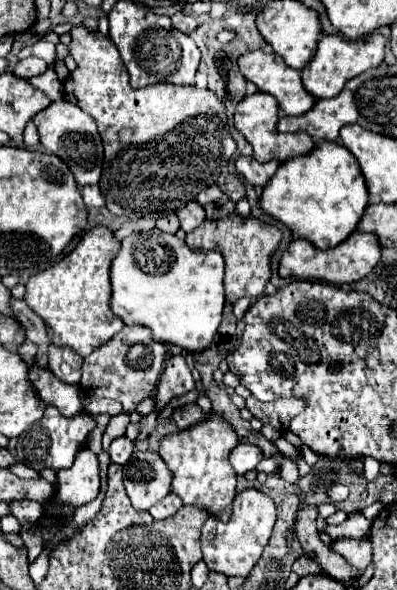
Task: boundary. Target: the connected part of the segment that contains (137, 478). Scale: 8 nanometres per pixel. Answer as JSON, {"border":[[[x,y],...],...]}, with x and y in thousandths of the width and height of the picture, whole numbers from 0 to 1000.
{"border":[[[370,769],[365,780],[330,776],[310,790],[310,817],[335,861],[375,864],[431,834],[431,803],[401,769]]]}

